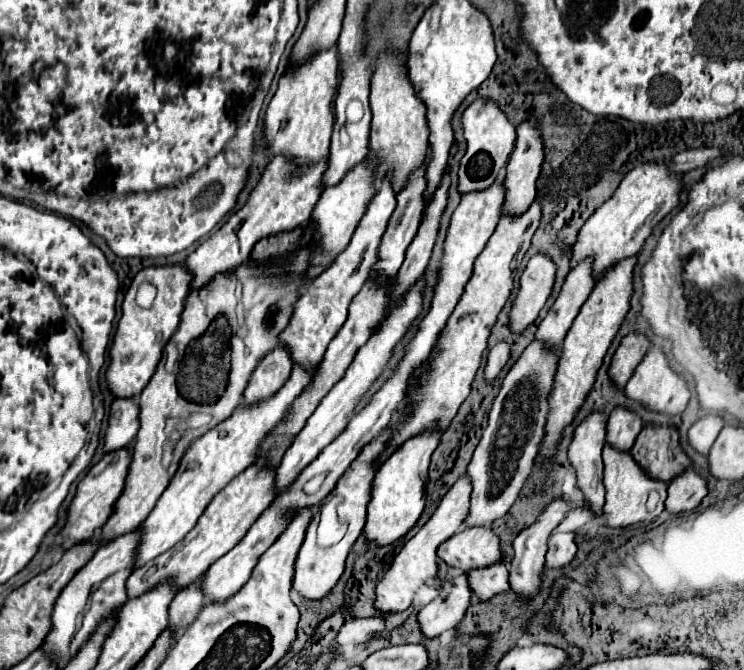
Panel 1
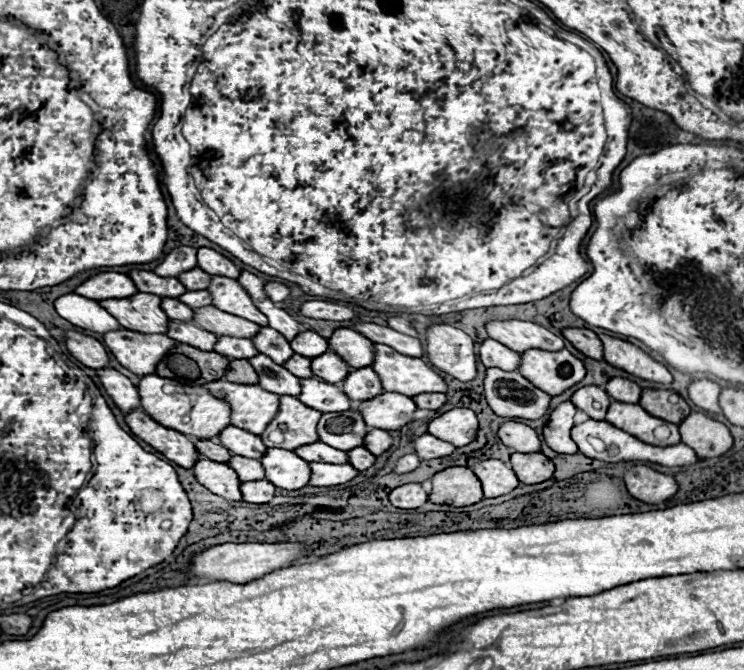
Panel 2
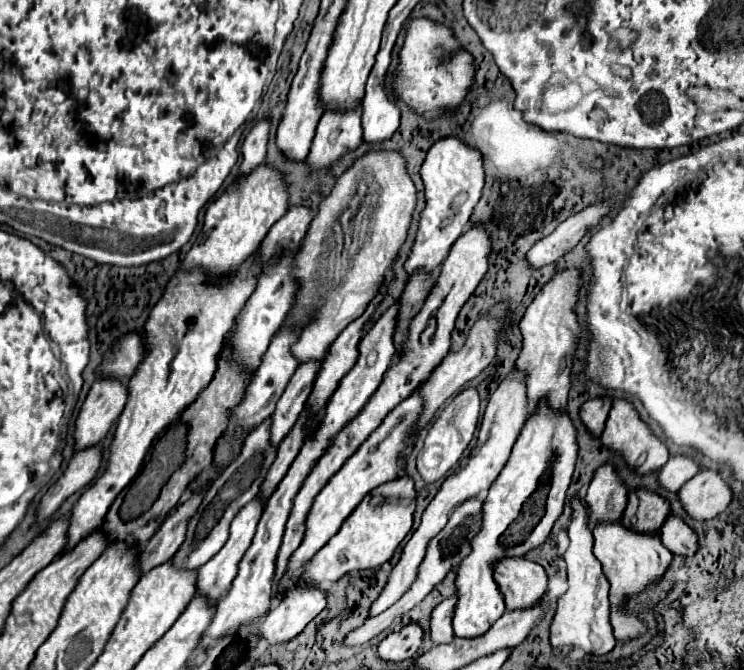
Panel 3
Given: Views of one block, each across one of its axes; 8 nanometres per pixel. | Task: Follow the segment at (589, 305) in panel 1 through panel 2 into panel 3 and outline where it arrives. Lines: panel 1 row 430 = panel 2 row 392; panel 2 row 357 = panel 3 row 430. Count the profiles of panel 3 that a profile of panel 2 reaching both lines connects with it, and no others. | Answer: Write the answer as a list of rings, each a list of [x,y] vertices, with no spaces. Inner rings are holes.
[[[540,408],[522,428],[512,454],[502,468],[498,480],[490,486],[484,504],[482,504],[482,528],[472,540],[472,552],[466,556],[456,574],[456,596],[458,604],[454,608],[454,636],[458,638],[474,638],[484,634],[502,614],[504,614],[504,600],[498,592],[498,584],[494,584],[494,572],[490,568],[508,556],[526,556],[526,552],[538,548],[548,538],[554,522],[562,514],[566,490],[572,480],[574,464],[578,456],[576,446],[576,430],[566,412],[552,412],[550,408]],[[548,486],[544,516],[538,520],[532,532],[510,532],[510,526],[522,512],[526,500],[540,488]]]

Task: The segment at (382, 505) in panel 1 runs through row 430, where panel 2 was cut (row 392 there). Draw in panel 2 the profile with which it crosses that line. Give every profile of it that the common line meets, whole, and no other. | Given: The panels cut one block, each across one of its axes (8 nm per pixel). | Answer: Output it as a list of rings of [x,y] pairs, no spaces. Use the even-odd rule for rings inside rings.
[[[424,392],[424,394],[416,394],[412,398],[418,404],[418,408],[424,408],[424,410],[438,410],[446,402],[446,396],[440,392]]]

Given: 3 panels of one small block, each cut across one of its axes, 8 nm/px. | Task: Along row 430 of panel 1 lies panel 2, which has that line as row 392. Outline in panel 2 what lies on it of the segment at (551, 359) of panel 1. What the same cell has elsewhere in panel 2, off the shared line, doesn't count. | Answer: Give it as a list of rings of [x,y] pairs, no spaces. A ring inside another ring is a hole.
[[[488,368],[484,378],[484,396],[498,416],[538,420],[546,414],[550,398],[534,388],[520,372]]]

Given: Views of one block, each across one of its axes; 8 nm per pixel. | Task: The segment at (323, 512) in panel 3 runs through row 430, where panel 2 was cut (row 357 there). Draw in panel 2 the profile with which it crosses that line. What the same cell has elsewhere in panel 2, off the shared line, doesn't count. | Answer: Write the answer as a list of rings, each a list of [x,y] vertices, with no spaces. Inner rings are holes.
[[[374,344],[374,362],[370,368],[378,374],[386,392],[404,396],[414,396],[418,392],[446,392],[444,380],[426,366],[424,360],[402,356],[386,344]]]

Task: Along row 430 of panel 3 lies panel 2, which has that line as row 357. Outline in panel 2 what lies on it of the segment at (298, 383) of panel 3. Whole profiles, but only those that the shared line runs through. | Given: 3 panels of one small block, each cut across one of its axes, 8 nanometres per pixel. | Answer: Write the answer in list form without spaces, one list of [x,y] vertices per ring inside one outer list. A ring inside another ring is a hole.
[[[262,326],[252,340],[260,352],[266,352],[266,356],[270,356],[278,364],[284,364],[294,354],[288,340],[284,340],[284,336],[270,326]]]

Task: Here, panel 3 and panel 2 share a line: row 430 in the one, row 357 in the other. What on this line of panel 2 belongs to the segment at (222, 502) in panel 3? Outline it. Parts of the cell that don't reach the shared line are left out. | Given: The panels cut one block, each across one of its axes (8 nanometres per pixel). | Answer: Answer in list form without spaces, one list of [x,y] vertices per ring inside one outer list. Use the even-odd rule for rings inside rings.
[[[260,352],[250,358],[250,364],[254,364],[254,370],[258,372],[258,384],[262,384],[262,388],[270,388],[270,392],[278,392],[280,396],[286,392],[290,392],[290,396],[298,396],[300,382],[284,366],[274,364],[266,354]]]

